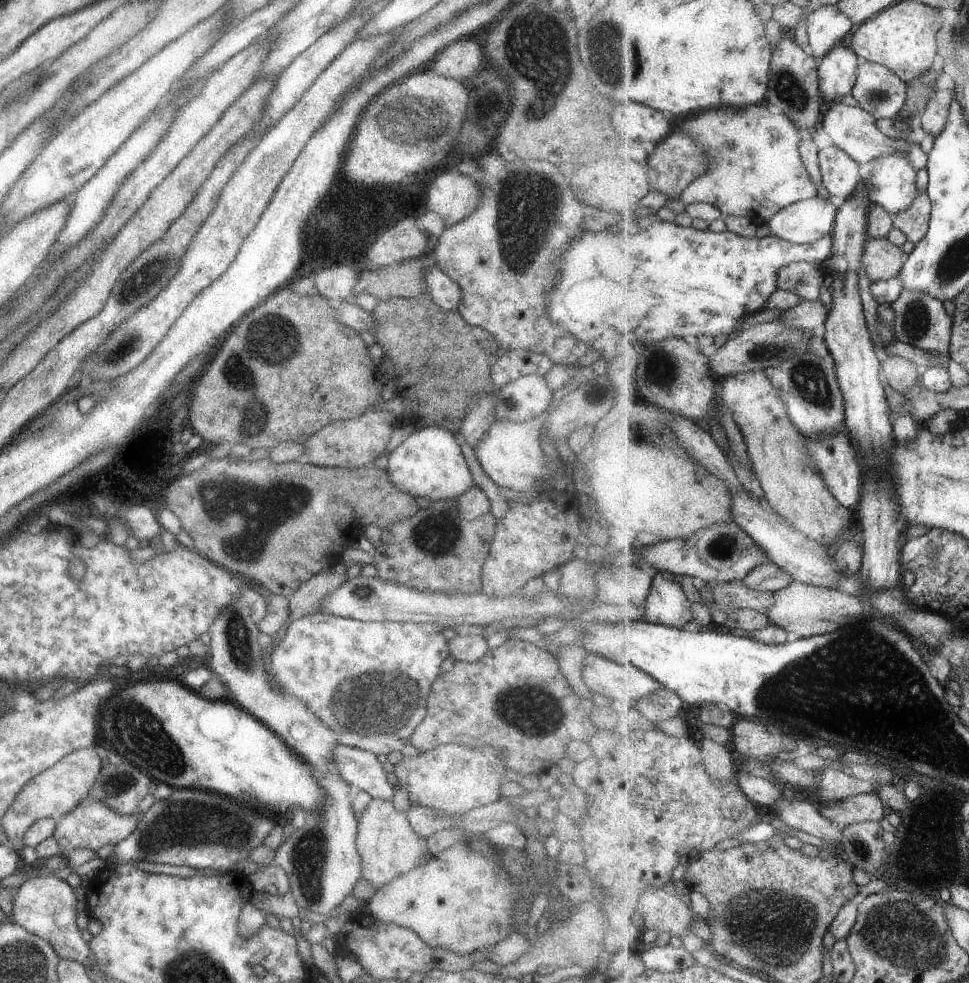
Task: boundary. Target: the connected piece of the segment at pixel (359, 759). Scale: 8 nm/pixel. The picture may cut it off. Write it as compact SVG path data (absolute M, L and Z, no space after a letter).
M337 745L332 749L332 769L349 783L353 790L366 792L371 799L390 800L393 786L385 779L381 763L372 752Z

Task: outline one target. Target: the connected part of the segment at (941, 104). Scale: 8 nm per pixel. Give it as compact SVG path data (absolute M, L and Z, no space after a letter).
M939 88L933 92L932 99L919 118L920 127L925 133L931 134L935 140L947 126L951 102L953 102L953 88Z

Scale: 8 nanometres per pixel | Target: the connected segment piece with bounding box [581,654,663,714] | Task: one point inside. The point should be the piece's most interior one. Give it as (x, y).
(621, 685)

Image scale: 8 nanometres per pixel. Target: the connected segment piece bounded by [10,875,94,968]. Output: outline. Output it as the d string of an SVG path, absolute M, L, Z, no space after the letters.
M53 875L48 877L35 877L25 879L18 887L13 902L11 903L11 918L16 925L24 928L32 935L38 936L41 940L47 942L49 946L56 952L58 958L71 959L79 962L85 967L91 967L94 964L88 942L83 940L79 929L75 926L75 894L73 889L67 885L64 880L55 878Z

